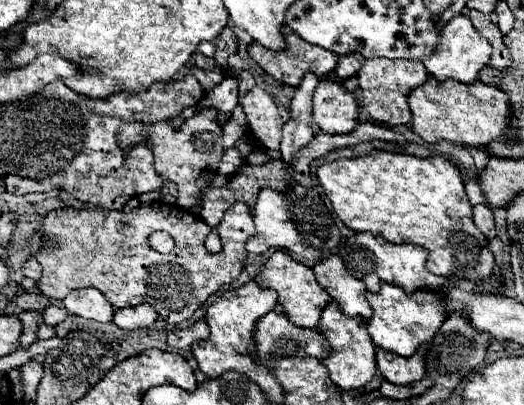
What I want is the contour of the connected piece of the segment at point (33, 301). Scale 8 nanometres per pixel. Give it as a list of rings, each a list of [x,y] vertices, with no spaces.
[[[21,293],[17,295],[17,301],[21,309],[45,309],[47,305],[51,305],[51,299],[41,293]]]

